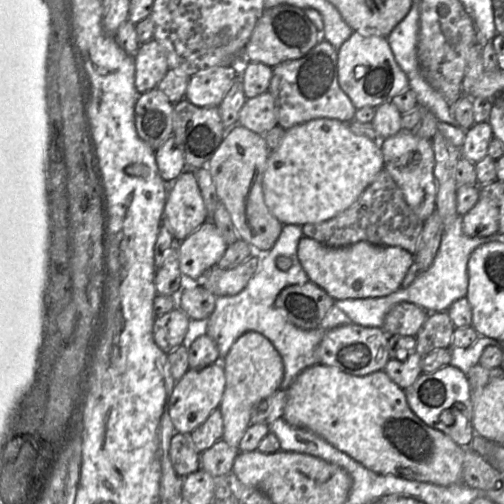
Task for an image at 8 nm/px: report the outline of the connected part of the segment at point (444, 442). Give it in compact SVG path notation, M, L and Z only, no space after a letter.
M322 364L308 367L299 373L288 387L282 418L293 427L317 434L375 473L439 486L463 483L461 480L465 448L417 417L407 403L405 391L394 383L384 370L366 376L354 376Z

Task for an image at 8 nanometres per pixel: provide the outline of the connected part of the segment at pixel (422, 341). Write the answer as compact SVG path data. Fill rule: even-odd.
M447 311L429 313L415 336L416 353L424 357L436 349L450 349L454 329Z

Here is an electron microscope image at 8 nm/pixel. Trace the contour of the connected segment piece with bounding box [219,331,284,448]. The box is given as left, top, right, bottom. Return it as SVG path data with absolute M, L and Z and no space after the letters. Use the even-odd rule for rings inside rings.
M248 331L231 346L221 362L225 374L225 389L219 410L222 414L224 432L222 439L231 447L238 448L250 424L251 411L259 401L274 394L280 387L284 365L278 351L261 333Z

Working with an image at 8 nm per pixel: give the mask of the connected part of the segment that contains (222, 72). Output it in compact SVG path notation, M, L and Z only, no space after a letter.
M237 64L199 71L189 77L185 98L199 107L218 107L238 76L240 69Z

